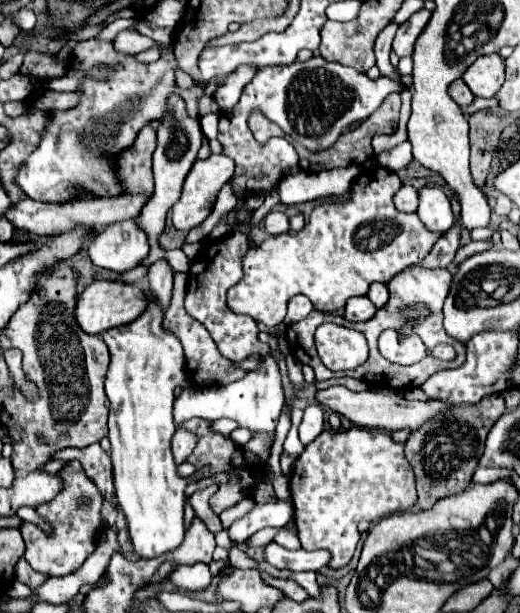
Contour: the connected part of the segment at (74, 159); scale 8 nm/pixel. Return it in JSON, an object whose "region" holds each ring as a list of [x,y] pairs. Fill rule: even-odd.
{"region":[[[89,39],[77,43],[71,69],[89,71],[97,63],[109,63],[117,69],[117,73],[105,81],[93,81],[91,77],[83,79],[81,103],[75,109],[53,113],[53,121],[47,127],[39,149],[31,153],[19,169],[17,183],[31,199],[41,199],[47,203],[65,203],[75,197],[75,187],[83,187],[85,191],[95,193],[99,197],[119,195],[121,187],[115,179],[113,163],[107,161],[113,161],[119,149],[129,147],[143,125],[153,119],[161,119],[167,113],[169,93],[179,93],[189,105],[189,113],[193,113],[193,117],[199,117],[195,101],[199,95],[203,95],[201,81],[195,81],[197,87],[189,91],[179,89],[175,85],[177,63],[139,63],[131,55],[117,53],[111,41]]]}

